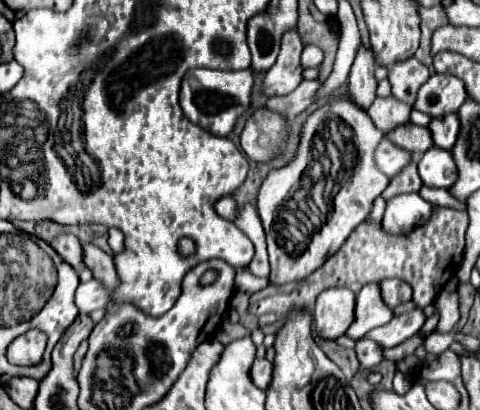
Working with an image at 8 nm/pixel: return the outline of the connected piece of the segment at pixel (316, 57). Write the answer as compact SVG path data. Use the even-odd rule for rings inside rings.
M306 44L302 54L300 54L300 64L302 68L314 68L314 66L319 66L324 59L324 53L320 52L320 48L312 46L312 44Z

